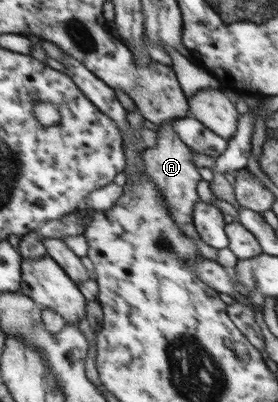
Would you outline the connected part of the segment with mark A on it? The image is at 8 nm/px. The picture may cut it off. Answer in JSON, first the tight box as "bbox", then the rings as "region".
{"bbox":[142,118,217,261],"region":[[[175,118],[158,125],[161,130],[159,130],[158,133],[159,141],[157,142],[157,146],[153,148],[145,147],[143,150],[142,157],[144,159],[146,175],[150,177],[150,180],[154,182],[156,187],[159,187],[158,190],[165,200],[166,208],[169,210],[175,225],[178,225],[178,228],[195,242],[198,252],[203,258],[216,261],[217,249],[207,245],[200,238],[193,223],[192,213],[195,204],[201,200],[197,193],[197,186],[202,179],[199,172],[197,172],[197,166],[193,164],[188,145],[185,145],[185,143],[176,136],[175,130],[171,126],[173,121],[175,121]]]}

